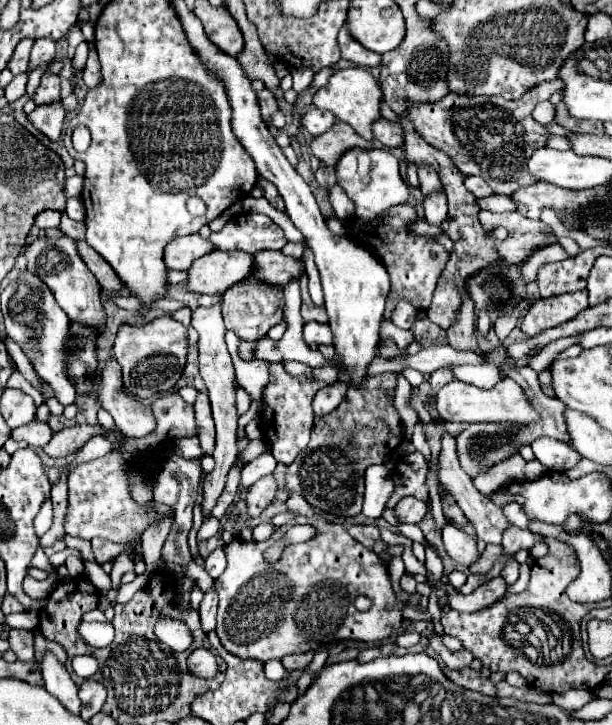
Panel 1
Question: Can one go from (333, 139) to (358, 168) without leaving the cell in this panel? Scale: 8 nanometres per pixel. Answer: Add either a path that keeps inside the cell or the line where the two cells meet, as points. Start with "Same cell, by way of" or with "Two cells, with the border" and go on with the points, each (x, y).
Two cells, with the border (334, 166), (339, 161), (339, 157), (349, 149), (360, 147), (371, 150), (376, 146)

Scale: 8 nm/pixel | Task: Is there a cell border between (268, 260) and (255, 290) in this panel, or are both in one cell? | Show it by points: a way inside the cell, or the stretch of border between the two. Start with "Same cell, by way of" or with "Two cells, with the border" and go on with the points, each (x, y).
Two cells, with the border (254, 279), (257, 281), (262, 281), (263, 283), (267, 283), (267, 285), (272, 285), (273, 287), (282, 288)

